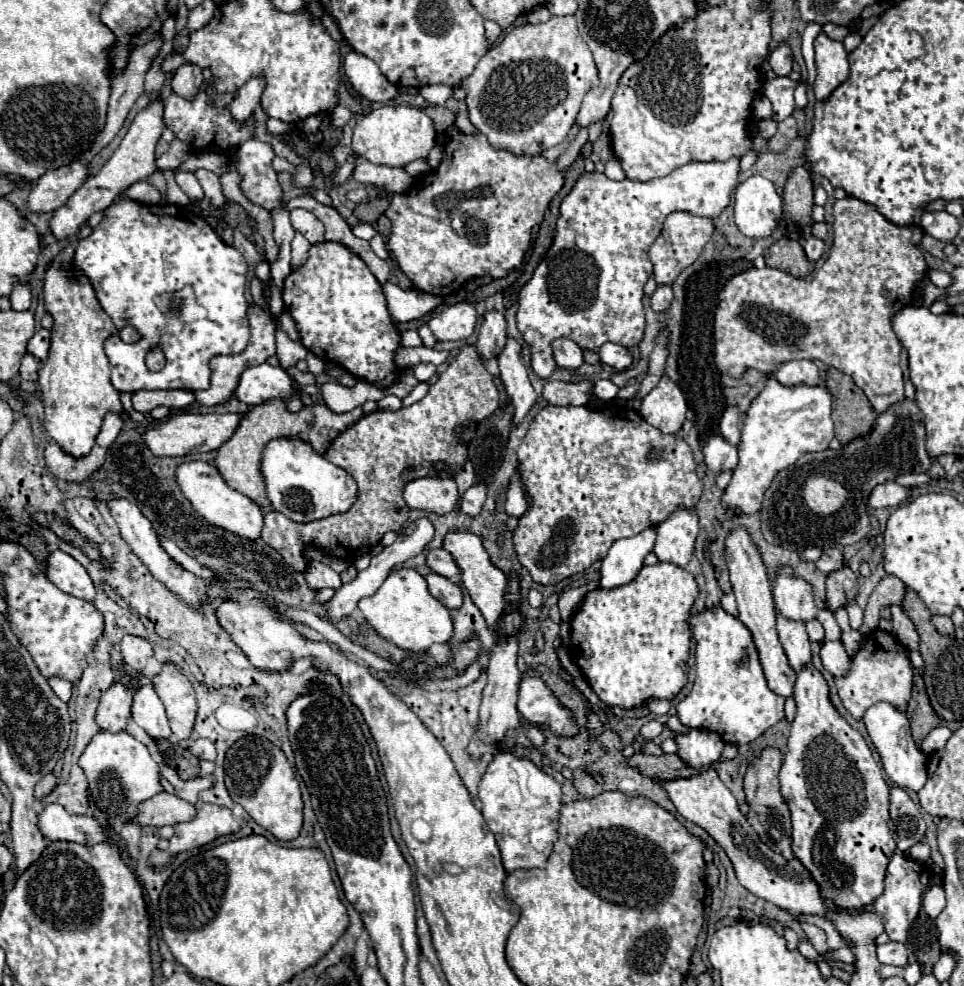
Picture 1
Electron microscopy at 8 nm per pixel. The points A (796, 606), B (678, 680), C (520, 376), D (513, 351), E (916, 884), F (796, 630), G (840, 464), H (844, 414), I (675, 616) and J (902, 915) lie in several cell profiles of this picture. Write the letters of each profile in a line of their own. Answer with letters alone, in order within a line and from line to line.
A
B I
C D
E J
F
G
H

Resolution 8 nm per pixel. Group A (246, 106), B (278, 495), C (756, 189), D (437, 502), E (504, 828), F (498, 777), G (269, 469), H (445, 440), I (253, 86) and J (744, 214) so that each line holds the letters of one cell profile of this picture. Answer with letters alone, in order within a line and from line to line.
A I
B G
C J
D
E F
H

